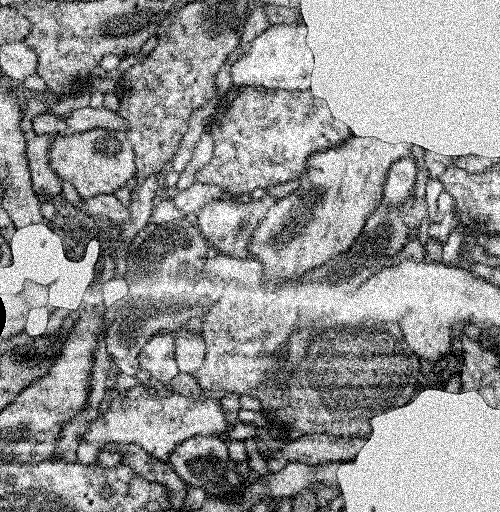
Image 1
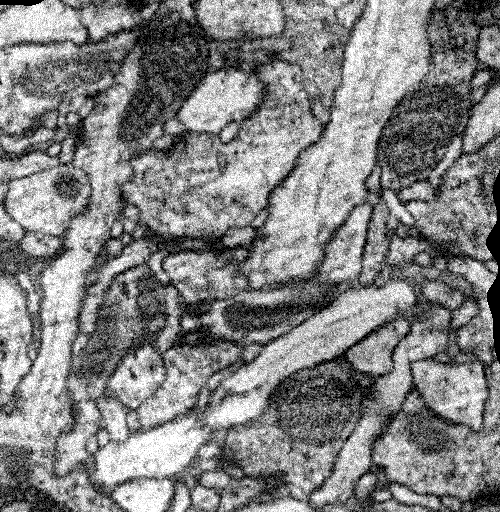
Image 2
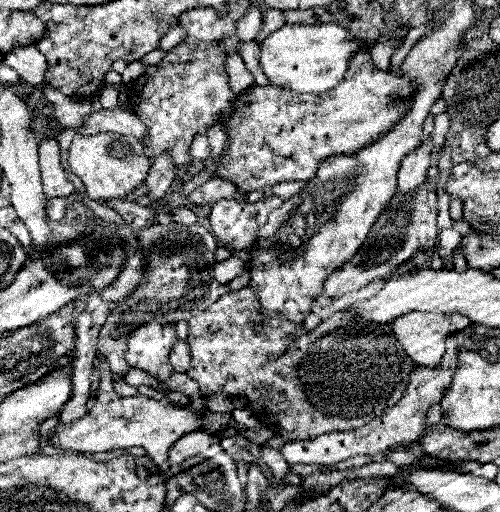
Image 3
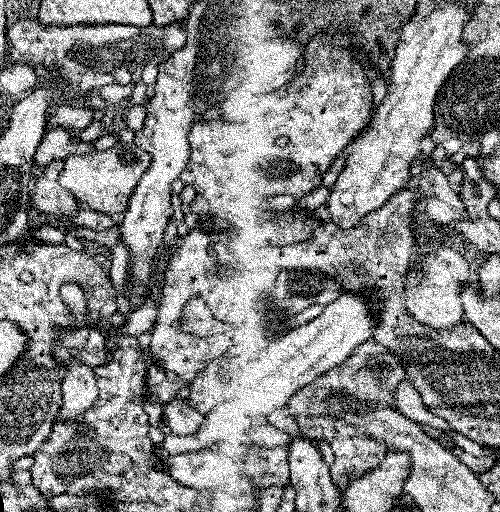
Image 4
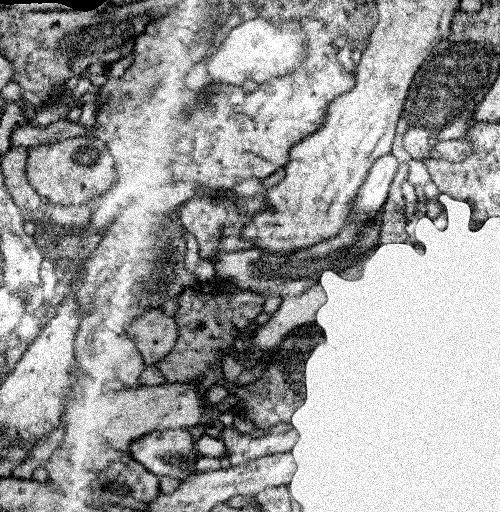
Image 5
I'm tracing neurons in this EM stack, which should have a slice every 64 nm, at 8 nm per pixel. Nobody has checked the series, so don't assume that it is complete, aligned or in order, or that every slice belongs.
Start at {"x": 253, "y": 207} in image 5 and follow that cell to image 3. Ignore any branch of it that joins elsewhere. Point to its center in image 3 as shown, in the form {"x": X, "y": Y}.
{"x": 233, "y": 223}

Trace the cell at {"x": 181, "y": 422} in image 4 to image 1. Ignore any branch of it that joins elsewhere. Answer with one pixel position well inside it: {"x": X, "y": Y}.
{"x": 158, "y": 356}

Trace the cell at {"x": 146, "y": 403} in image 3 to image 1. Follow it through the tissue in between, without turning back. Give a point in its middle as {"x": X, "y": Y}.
{"x": 158, "y": 426}

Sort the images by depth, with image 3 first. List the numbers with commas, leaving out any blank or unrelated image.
3, 1, 5, 2, 4

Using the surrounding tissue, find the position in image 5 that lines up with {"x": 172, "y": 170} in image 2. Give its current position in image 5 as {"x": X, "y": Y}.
{"x": 192, "y": 122}

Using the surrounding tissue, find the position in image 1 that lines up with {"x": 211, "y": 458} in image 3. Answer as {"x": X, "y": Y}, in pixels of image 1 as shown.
{"x": 221, "y": 459}

